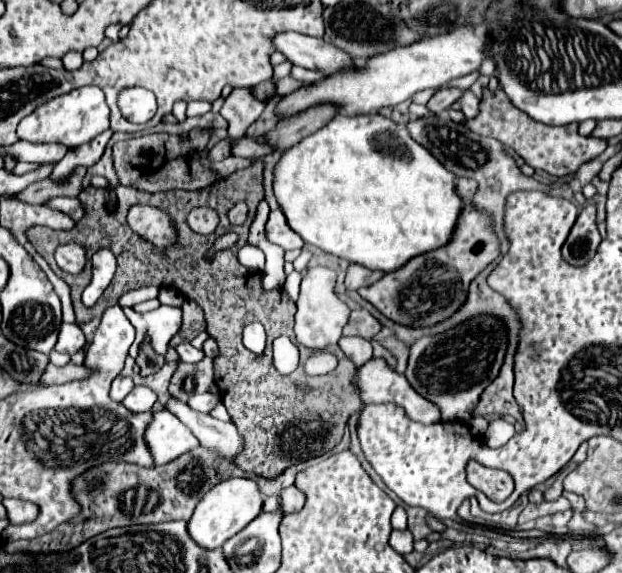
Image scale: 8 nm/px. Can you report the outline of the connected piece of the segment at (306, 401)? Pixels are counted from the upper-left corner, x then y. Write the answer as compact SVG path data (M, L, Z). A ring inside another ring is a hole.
M254 161L254 165L228 175L226 181L222 181L214 187L208 187L204 191L142 193L132 187L118 185L116 187L118 203L112 211L108 211L104 205L104 193L106 193L104 189L86 187L78 195L82 209L84 209L84 219L78 221L74 225L74 229L50 231L46 227L30 227L30 233L26 233L26 235L28 235L28 241L34 245L34 249L46 259L50 269L70 285L78 325L88 323L94 317L100 317L106 307L118 303L118 297L122 293L126 293L130 289L138 289L142 285L144 287L146 285L172 287L172 289L178 289L186 299L196 301L204 309L204 317L208 323L206 331L218 341L218 355L214 357L216 385L218 385L222 401L232 417L232 423L236 425L238 433L242 433L242 439L246 441L246 445L242 447L242 453L238 453L238 457L234 461L244 471L252 471L260 477L272 479L272 477L280 475L292 463L306 461L316 455L324 455L330 449L334 449L336 443L340 443L350 415L354 415L362 403L358 397L358 389L354 389L354 373L356 373L356 367L360 369L366 361L372 359L372 345L370 345L370 341L360 339L360 337L342 337L338 343L340 347L334 345L334 347L326 349L338 357L338 367L336 367L336 371L322 375L322 377L310 377L304 373L304 361L314 353L312 349L306 349L306 347L300 347L300 353L302 353L300 365L294 373L280 375L274 369L272 341L276 339L276 335L288 335L294 339L296 303L288 297L288 293L284 289L266 291L262 287L262 273L256 269L242 267L236 259L240 247L244 247L248 241L248 229L250 229L250 223L256 215L256 207L264 199L262 171L264 171L264 163ZM238 201L244 201L248 205L250 219L244 225L234 227L228 223L226 213ZM134 203L152 205L152 207L158 207L158 209L164 209L166 213L170 213L170 217L176 219L178 241L172 247L160 249L160 247L152 245L150 241L142 239L140 235L136 235L126 223L126 213ZM194 207L216 209L220 223L212 235L198 235L184 221L184 217ZM224 229L236 231L240 235L240 241L232 249L218 251L214 255L214 259L208 261L206 251L214 245L216 237L224 235ZM74 241L82 243L88 249L88 265L80 275L62 273L54 261L54 249L60 243L64 245L64 243L74 243ZM98 249L110 249L118 261L118 267L116 267L112 283L108 285L104 295L98 299L98 303L94 307L84 307L80 301L80 295L92 279L90 259ZM251 321L259 321L264 325L264 329L268 329L268 343L266 343L266 351L262 355L250 353L242 344L243 329ZM296 423L298 425L300 423L320 423L318 435L306 437L304 433L300 433L302 437L298 437L298 433L294 433Z

